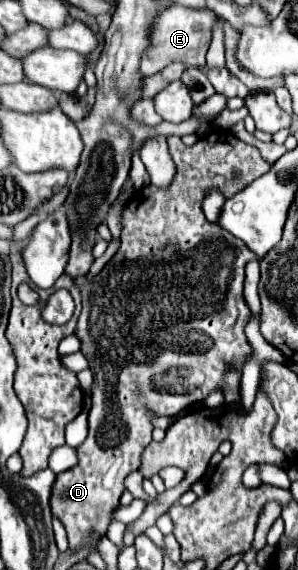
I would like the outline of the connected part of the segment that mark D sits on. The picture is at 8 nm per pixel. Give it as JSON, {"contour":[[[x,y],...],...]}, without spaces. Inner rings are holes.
{"contour":[[[212,130],[210,134],[199,138],[198,142],[194,146],[190,146],[190,148],[186,148],[178,136],[170,136],[168,138],[168,146],[170,146],[172,160],[176,162],[176,168],[178,168],[176,178],[172,180],[172,186],[168,190],[156,190],[156,186],[144,186],[144,188],[136,190],[132,194],[132,198],[128,200],[128,206],[126,206],[124,216],[122,216],[122,236],[120,236],[122,238],[122,246],[120,246],[120,250],[114,254],[114,258],[94,278],[90,278],[90,280],[86,276],[74,278],[74,284],[80,288],[80,294],[82,294],[82,312],[80,312],[78,324],[76,324],[76,336],[82,342],[82,346],[80,346],[82,354],[90,362],[90,370],[94,374],[94,382],[92,382],[92,408],[90,408],[90,414],[88,414],[90,432],[88,432],[86,442],[82,446],[78,446],[80,462],[78,462],[76,468],[66,470],[56,478],[56,484],[52,488],[52,498],[50,498],[50,506],[52,506],[54,516],[58,516],[62,520],[62,524],[64,524],[64,528],[68,532],[70,550],[82,548],[90,540],[92,534],[100,534],[100,536],[106,534],[106,528],[108,528],[108,524],[112,520],[112,514],[118,508],[118,500],[120,500],[120,496],[124,492],[124,478],[130,472],[138,470],[140,454],[152,442],[151,419],[154,416],[176,416],[178,412],[186,410],[188,406],[206,400],[210,392],[214,392],[214,390],[224,392],[226,390],[224,374],[228,370],[232,370],[232,368],[242,372],[244,362],[252,356],[252,348],[250,348],[250,344],[248,344],[248,340],[244,336],[244,320],[250,318],[250,310],[248,310],[248,304],[244,300],[242,290],[244,290],[244,266],[256,256],[252,254],[252,250],[242,240],[238,240],[236,236],[232,236],[224,228],[210,224],[202,212],[201,204],[202,198],[208,192],[208,188],[218,188],[225,198],[231,198],[246,188],[250,182],[254,182],[256,178],[266,174],[270,170],[270,164],[260,156],[258,148],[238,140],[228,130]],[[234,172],[238,172],[240,176],[234,178]]]}

